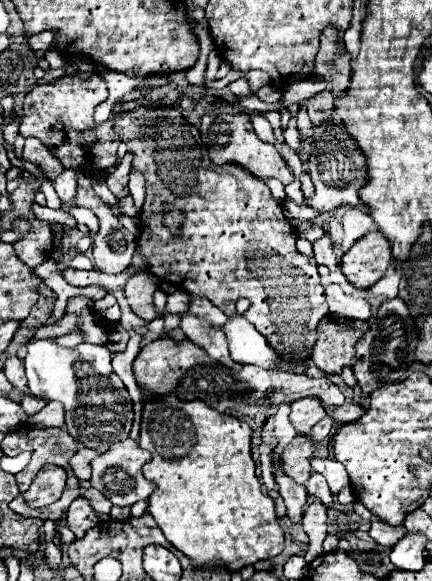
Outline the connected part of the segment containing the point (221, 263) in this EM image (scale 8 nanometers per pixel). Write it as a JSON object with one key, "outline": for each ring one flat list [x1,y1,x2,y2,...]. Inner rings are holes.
{"outline":[[152,106,124,112,124,116,116,120,116,132,134,154,132,166,138,168,146,178,146,200,140,214,142,232,137,239,146,270,160,280,168,280,178,290,208,298,226,316,236,314,234,304,238,298,248,298,252,306,248,312,244,312,244,316,250,320,250,324,254,324,254,328,258,328,258,332,262,332,262,336,266,336,270,348,278,352,278,358,296,360,298,364,306,362,316,340,318,322,328,314,328,306,322,306,326,298,324,288,320,286,316,260,302,256,296,250,296,232,284,218,282,206,276,204,268,186,236,164,214,166,206,156,206,148,202,148,198,128,190,126,182,118,180,108],[164,204,184,208,182,236,172,236,162,224,160,208]]}

